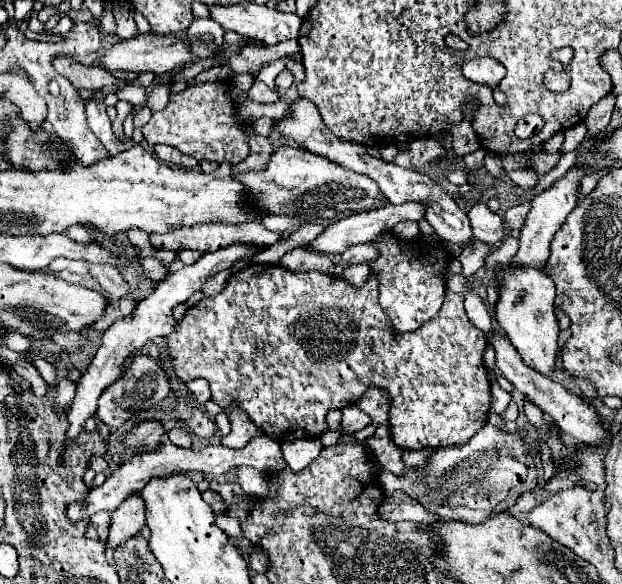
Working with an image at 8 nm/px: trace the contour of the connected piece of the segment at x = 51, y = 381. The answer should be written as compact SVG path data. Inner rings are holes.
M38 356L33 361L33 365L37 368L41 376L49 384L50 387L54 387L56 385L55 380L58 372L57 363L50 364L47 361L45 361L43 358Z

